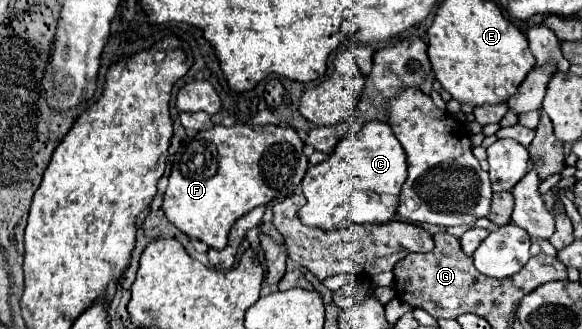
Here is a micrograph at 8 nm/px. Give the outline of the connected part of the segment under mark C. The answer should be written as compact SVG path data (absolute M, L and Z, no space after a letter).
M366 122L360 132L342 138L334 152L320 164L310 166L302 180L306 204L298 216L306 226L324 230L352 224L384 224L398 210L398 196L406 178L406 158L400 142L386 122Z

